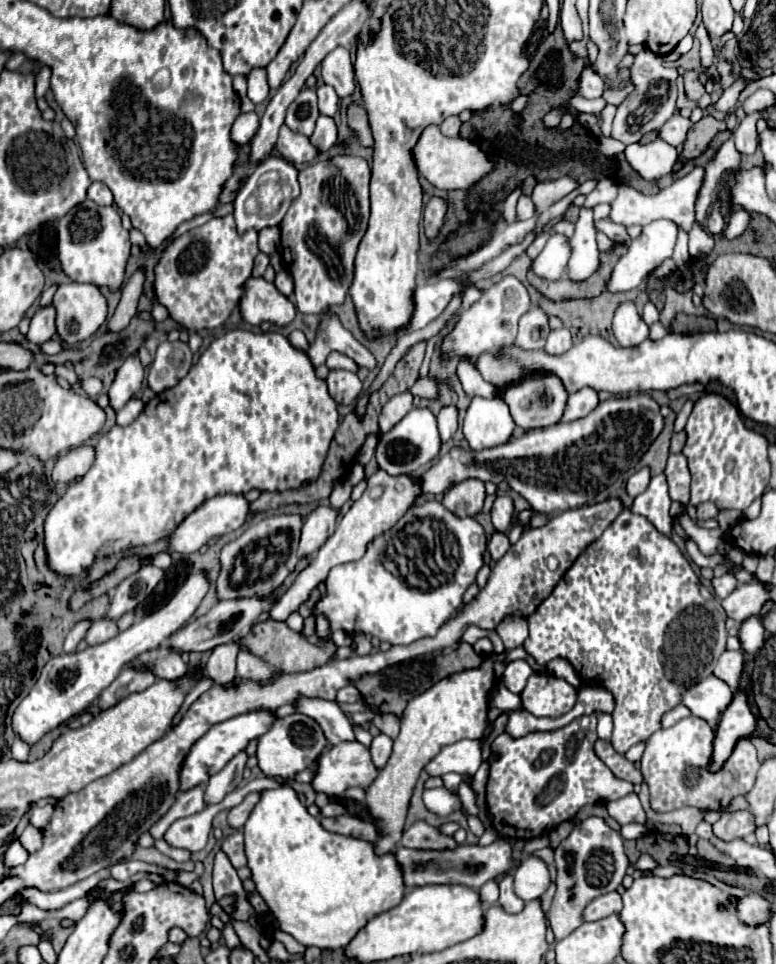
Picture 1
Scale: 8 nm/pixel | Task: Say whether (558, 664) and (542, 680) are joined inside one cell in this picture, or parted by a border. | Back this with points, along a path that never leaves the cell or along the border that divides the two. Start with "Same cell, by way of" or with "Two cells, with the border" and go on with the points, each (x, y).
Two cells, with the border (545, 670), (548, 670), (548, 673), (556, 677), (565, 679), (578, 690)

